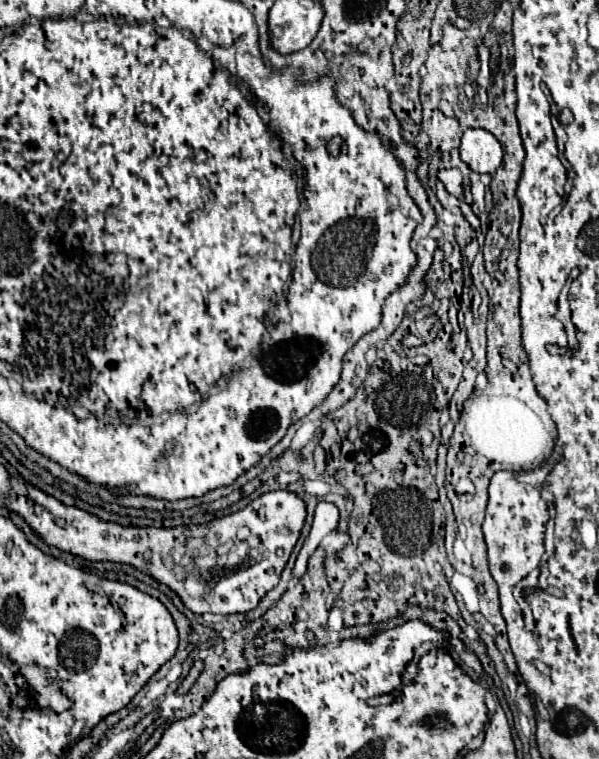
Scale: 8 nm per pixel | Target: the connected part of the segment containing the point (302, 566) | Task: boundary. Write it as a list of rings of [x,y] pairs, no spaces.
[[[318,502],[316,512],[314,512],[314,522],[312,522],[310,536],[306,538],[306,542],[304,542],[304,546],[302,546],[300,554],[298,554],[296,566],[294,566],[294,572],[298,576],[302,576],[306,572],[308,558],[318,548],[320,540],[336,528],[336,524],[338,524],[338,508],[334,504],[328,504],[328,502]]]

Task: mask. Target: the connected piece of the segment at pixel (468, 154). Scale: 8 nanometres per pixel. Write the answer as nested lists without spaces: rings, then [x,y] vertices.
[[[466,130],[460,144],[462,160],[474,172],[494,174],[502,164],[502,146],[488,130]]]

